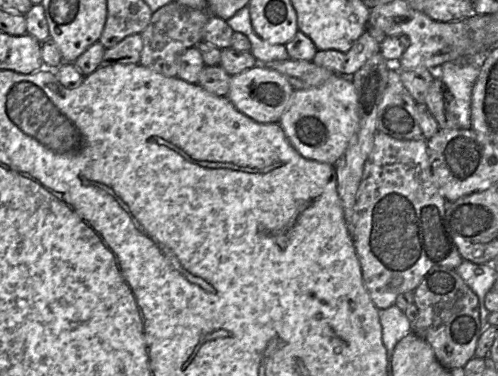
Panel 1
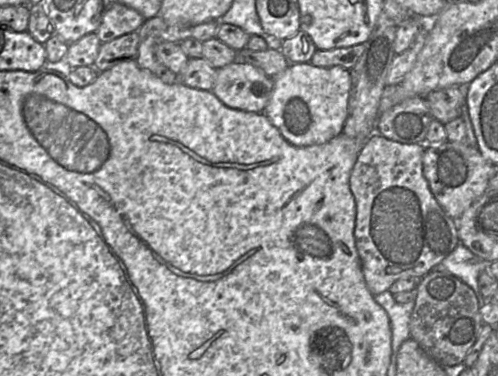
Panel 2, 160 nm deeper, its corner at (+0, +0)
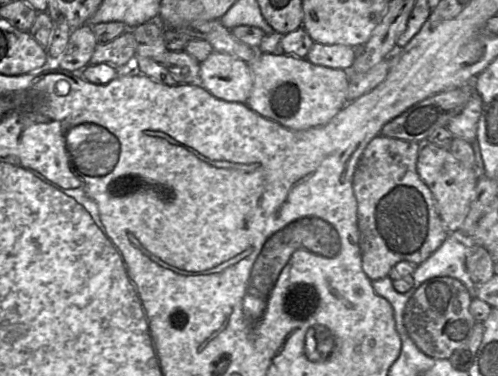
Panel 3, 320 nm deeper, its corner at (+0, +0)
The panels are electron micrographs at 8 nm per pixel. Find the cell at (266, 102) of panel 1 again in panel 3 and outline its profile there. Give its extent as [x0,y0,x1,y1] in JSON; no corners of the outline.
[196,51,253,103]

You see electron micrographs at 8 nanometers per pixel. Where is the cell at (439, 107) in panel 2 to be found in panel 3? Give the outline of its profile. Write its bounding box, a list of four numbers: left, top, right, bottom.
[446,92,482,143]

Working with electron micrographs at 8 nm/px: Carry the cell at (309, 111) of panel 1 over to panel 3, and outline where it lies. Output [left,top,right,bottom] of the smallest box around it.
[245,51,349,131]

